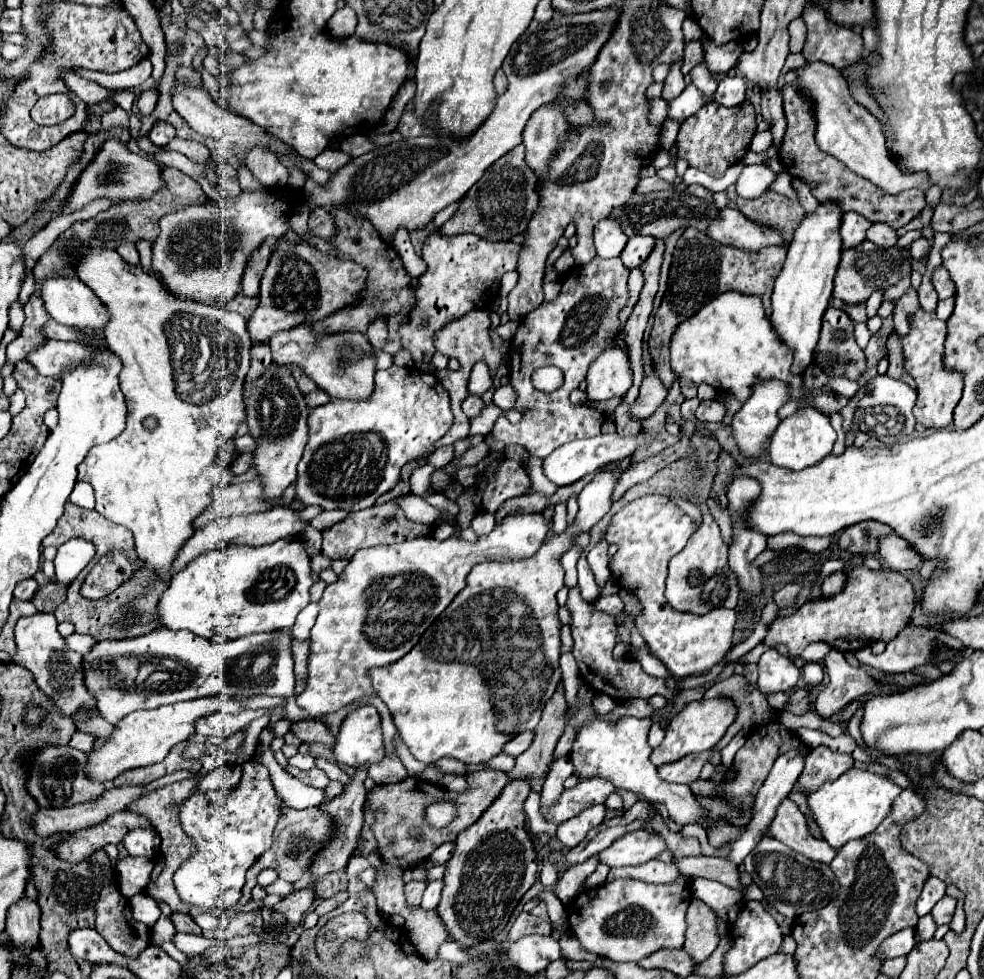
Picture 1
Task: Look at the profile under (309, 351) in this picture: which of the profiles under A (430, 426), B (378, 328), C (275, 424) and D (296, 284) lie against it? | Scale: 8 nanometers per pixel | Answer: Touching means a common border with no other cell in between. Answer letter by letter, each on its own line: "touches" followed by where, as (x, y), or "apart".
A: touches (360, 398)
B: touches (370, 342)
C: touches (279, 363)
D: touches (289, 328)

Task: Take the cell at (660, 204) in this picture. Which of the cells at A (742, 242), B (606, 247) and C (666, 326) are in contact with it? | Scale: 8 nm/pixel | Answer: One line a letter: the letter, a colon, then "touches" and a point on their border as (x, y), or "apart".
A: touches (713, 220)
B: touches (620, 226)
C: touches (696, 229)

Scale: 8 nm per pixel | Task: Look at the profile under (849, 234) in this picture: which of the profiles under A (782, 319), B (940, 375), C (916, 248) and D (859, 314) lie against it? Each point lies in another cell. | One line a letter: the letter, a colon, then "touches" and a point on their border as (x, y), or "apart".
A: touches (838, 231)
B: apart
C: apart
D: apart

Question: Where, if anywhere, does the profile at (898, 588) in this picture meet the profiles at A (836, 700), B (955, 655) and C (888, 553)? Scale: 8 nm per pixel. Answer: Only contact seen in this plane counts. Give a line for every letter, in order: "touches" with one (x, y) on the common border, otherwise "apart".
A: touches (838, 649)
B: touches (897, 634)
C: touches (893, 569)

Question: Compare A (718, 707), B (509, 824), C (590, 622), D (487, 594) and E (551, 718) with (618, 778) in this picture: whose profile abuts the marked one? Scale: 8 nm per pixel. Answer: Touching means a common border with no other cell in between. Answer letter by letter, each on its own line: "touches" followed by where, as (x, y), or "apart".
A: touches (651, 760)
B: apart
C: touches (577, 666)
D: touches (559, 666)
E: touches (565, 700)

